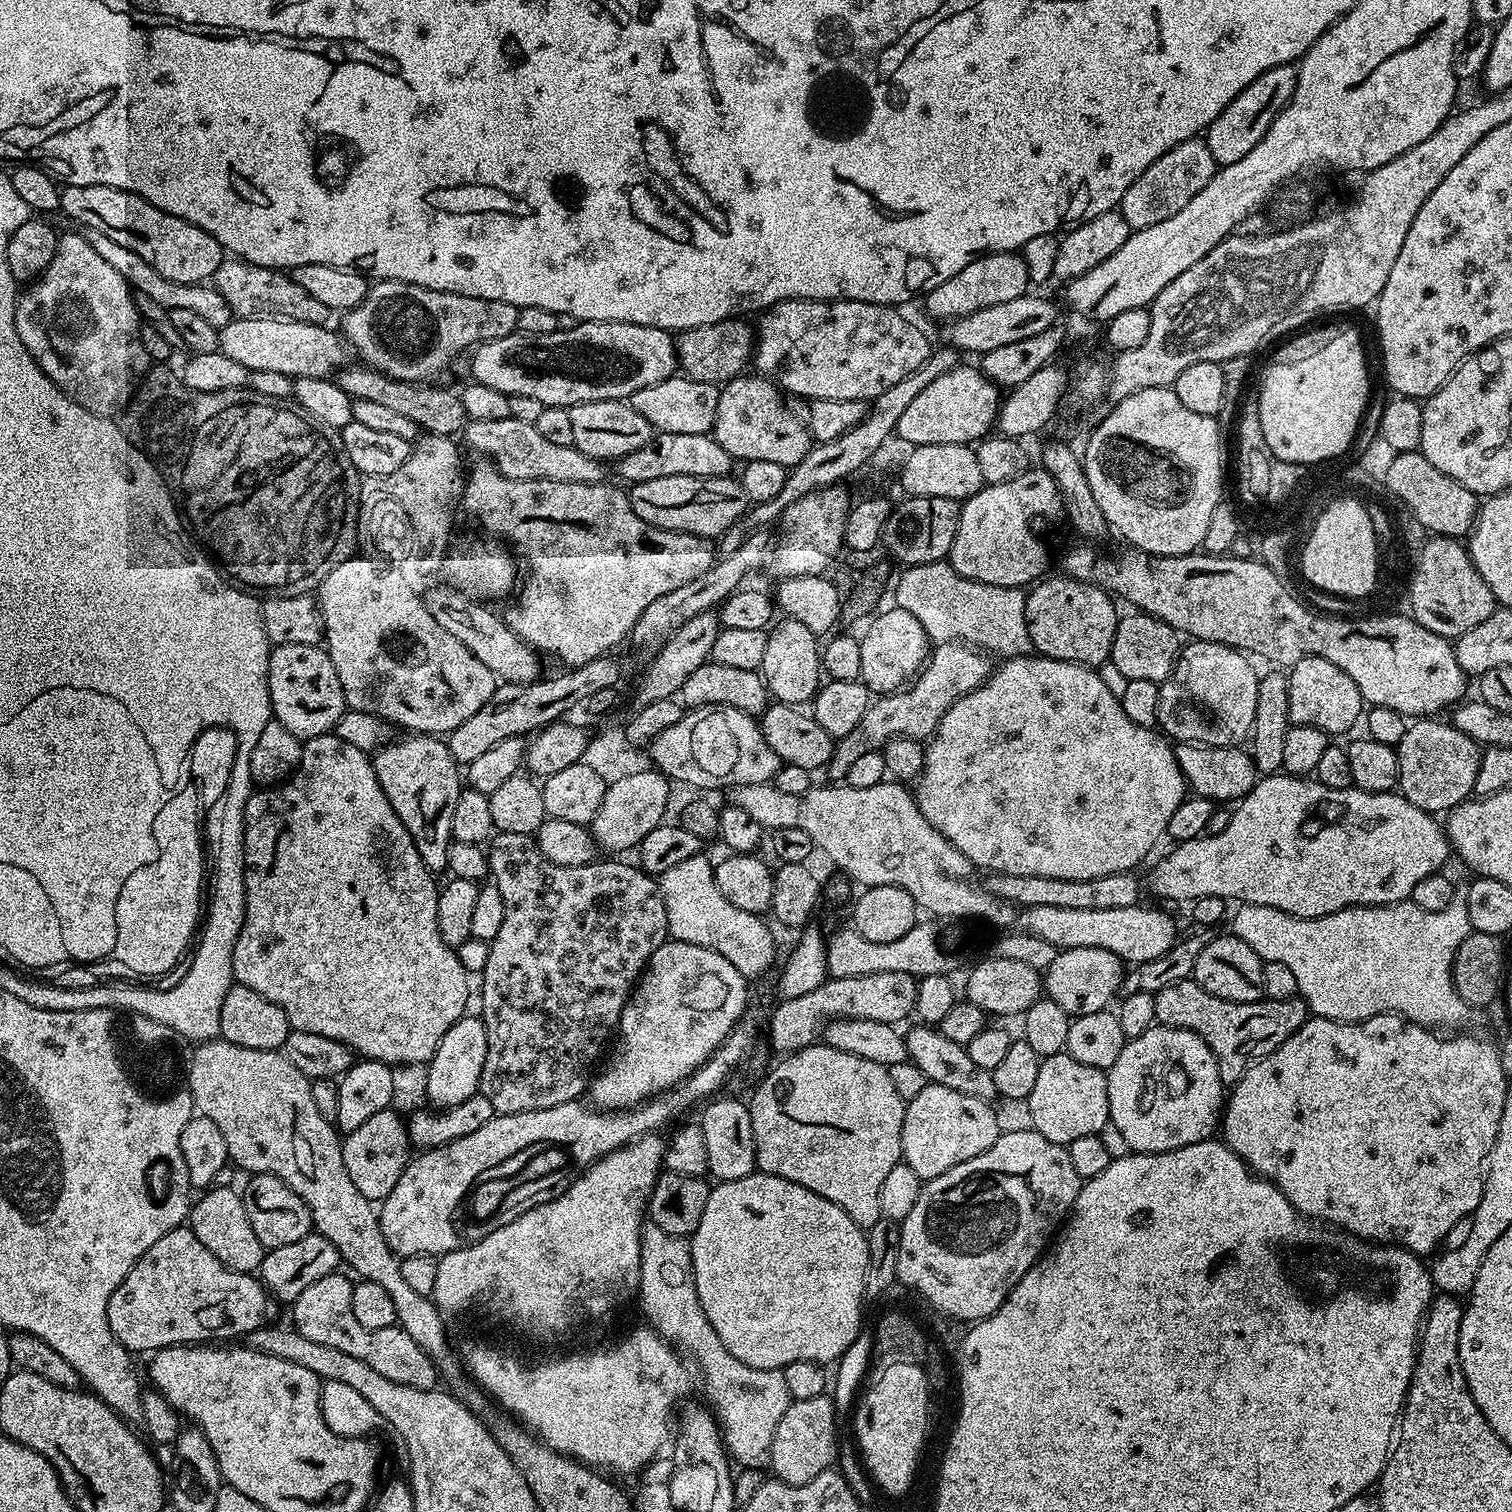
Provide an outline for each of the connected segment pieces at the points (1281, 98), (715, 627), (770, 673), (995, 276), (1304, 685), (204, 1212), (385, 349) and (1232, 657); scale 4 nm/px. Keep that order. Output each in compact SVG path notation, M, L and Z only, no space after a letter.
M1295 63L1266 70L1266 74L1254 78L1254 82L1250 82L1250 86L1246 86L1246 90L1235 96L1230 106L1226 106L1226 110L1222 110L1218 118L1214 118L1214 122L1206 130L1206 139L1217 165L1233 164L1238 162L1238 158L1246 158L1246 154L1250 154L1250 150L1254 150L1254 146L1262 142L1266 130L1270 130L1270 122L1274 122L1276 115L1286 107L1294 94L1296 70Z
M715 611L703 612L684 623L668 639L666 646L662 646L662 650L653 658L651 664L643 669L644 677L632 696L631 711L642 710L645 706L650 706L650 702L673 699L686 682L686 678L690 678L690 674L698 670L698 666L709 663L714 638L720 633L721 627L720 617Z
M777 619L768 632L766 655L762 657L759 671L773 701L793 706L807 705L822 687L822 648L818 637L806 630L802 622Z
M989 252L980 256L970 266L962 266L954 278L946 278L942 286L934 286L922 300L924 308L939 322L957 320L960 316L974 314L974 310L986 310L986 306L999 306L1029 291L1030 281L1026 274L1023 255L1016 252Z
M1304 656L1297 664L1291 665L1290 671L1287 673L1287 679L1289 718L1293 725L1314 726L1318 730L1327 732L1329 737L1340 738L1336 736L1350 731L1359 720L1361 723L1362 713L1366 708L1362 694L1358 690L1358 686L1354 686L1354 678L1350 678L1350 674L1338 670L1338 666L1334 666L1334 662L1330 662L1326 658L1318 658L1317 656Z
M212 1186L203 1193L200 1201L191 1205L186 1221L187 1227L192 1229L194 1238L222 1262L235 1272L255 1273L264 1260L266 1251L264 1244L258 1242L258 1234L254 1234L254 1226L250 1226L250 1218L246 1218L244 1197L239 1191L232 1188Z
M377 280L371 285L366 298L343 313L345 341L361 356L363 363L392 380L405 380L411 384L435 381L464 351L475 349L486 340L511 336L517 331L520 309L510 302L498 302L486 298L470 298L453 292L430 290L401 280Z
M1192 640L1185 643L1172 672L1159 683L1156 719L1159 731L1165 737L1181 744L1205 744L1219 748L1243 745L1252 735L1258 705L1260 676L1252 669L1251 662L1253 663L1245 653L1225 644L1215 644L1209 640Z

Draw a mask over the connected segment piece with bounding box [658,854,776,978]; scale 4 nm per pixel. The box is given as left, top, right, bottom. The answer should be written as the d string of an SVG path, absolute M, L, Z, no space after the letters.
M701 854L670 866L658 878L660 892L664 896L668 934L671 939L690 942L694 946L706 946L720 952L738 974L746 978L760 976L772 964L776 956L776 940L761 917L746 914L738 906L730 906L718 890L713 861Z

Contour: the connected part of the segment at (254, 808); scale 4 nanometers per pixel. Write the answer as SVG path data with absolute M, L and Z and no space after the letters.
M335 734L315 736L303 741L300 750L300 767L296 769L291 779L281 783L279 786L268 786L263 790L253 791L252 797L246 802L246 810L244 811L244 889L246 890L246 914L242 922L242 930L238 934L238 942L234 946L234 962L231 964L235 983L242 986L250 986L250 990L255 990L256 993L262 994L262 998L270 998L270 1002L282 1006L288 1019L289 1029L306 1031L309 1034L325 1035L326 1038L340 1040L357 1057L366 1060L377 1060L383 1064L391 1064L393 1066L399 1066L399 1064L427 1065L432 1055L438 1050L438 1042L442 1042L442 1034L446 1034L446 1030L450 1030L450 1026L454 1026L454 1022L458 1022L460 1017L465 1015L467 1008L464 1007L468 1004L468 980L470 980L470 973L462 966L460 959L456 957L456 949L446 946L446 942L442 942L442 934L438 930L438 880L437 884L436 880L437 877L428 869L426 862L422 862L422 858L418 854L418 846L414 846L414 838L410 838L406 826L402 826L402 818L398 818L394 806L390 806L390 802L386 798L386 794L376 777L376 771L372 765L372 756L367 752L358 750L358 746L350 746L350 742L342 742L342 738L338 738Z

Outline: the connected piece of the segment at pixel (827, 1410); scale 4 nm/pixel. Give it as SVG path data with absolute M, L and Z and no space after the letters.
M831 1395L792 1400L774 1429L774 1442L770 1446L771 1475L787 1484L805 1484L810 1478L829 1471L836 1460L836 1418L838 1411Z

